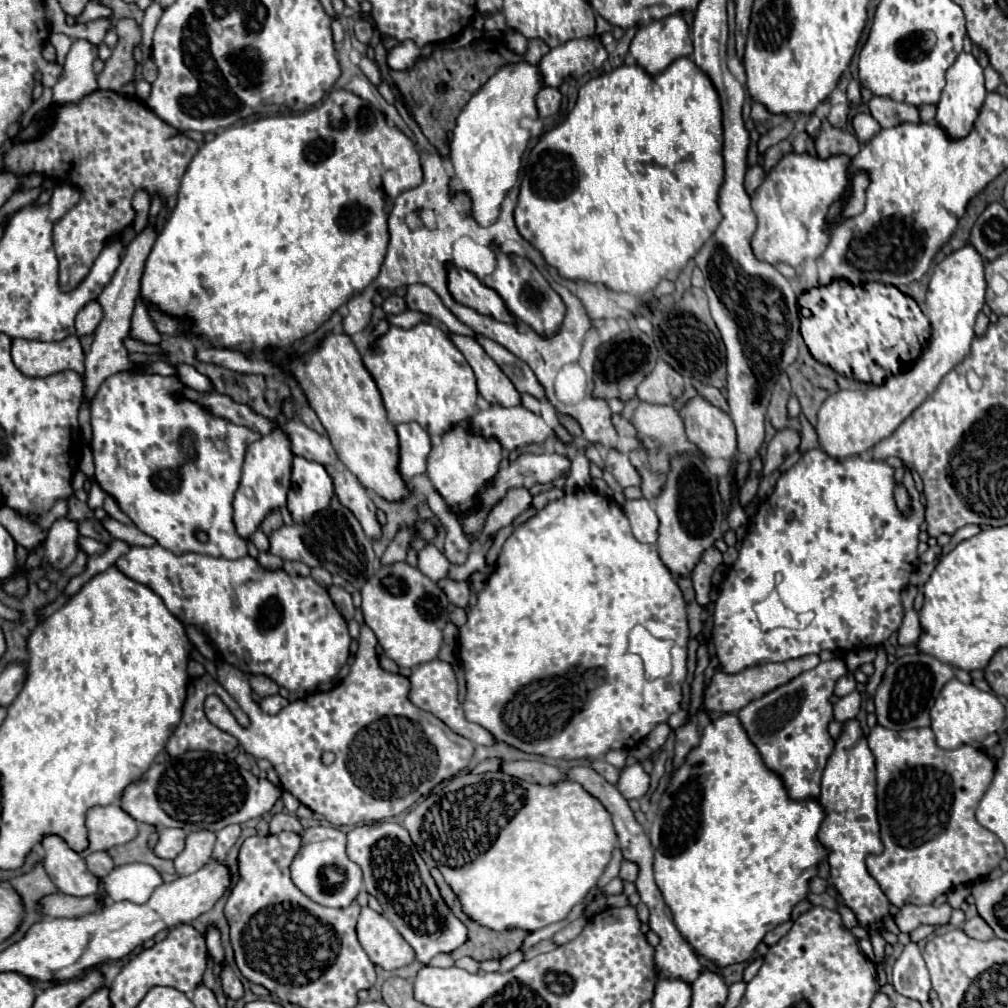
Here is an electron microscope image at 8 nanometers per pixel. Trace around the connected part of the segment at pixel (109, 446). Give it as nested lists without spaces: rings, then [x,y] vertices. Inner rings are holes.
[[[123,372],[123,374],[115,374],[111,378],[105,378],[103,384],[97,390],[97,398],[91,400],[91,426],[93,426],[93,456],[95,456],[95,480],[97,484],[115,498],[115,502],[119,504],[121,510],[125,510],[125,514],[135,522],[135,526],[139,530],[143,530],[145,534],[153,536],[157,540],[157,544],[161,544],[163,548],[175,552],[175,554],[183,554],[183,552],[199,552],[199,554],[211,554],[211,556],[221,556],[221,558],[229,558],[235,560],[239,556],[247,554],[247,540],[243,540],[233,524],[233,496],[235,490],[239,486],[241,480],[241,466],[243,466],[243,456],[245,450],[251,442],[259,440],[261,436],[245,426],[235,426],[231,422],[223,422],[223,418],[207,418],[207,414],[203,414],[203,410],[199,410],[199,406],[191,406],[191,402],[187,402],[187,406],[179,406],[179,402],[175,402],[175,398],[171,398],[171,388],[179,388],[183,386],[179,382],[177,376],[151,376],[151,374],[137,374],[137,372]],[[201,530],[207,534],[207,542],[199,542],[195,532]]]

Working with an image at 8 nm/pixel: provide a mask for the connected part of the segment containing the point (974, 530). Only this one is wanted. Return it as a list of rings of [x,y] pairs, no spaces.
[[[968,524],[960,528],[953,534],[951,542],[947,546],[944,546],[942,548],[942,555],[945,555],[947,554],[947,552],[950,552],[953,548],[955,548],[955,546],[957,546],[957,544],[959,544],[959,542],[967,538],[971,538],[975,534],[978,534],[980,531],[981,528],[974,524]]]

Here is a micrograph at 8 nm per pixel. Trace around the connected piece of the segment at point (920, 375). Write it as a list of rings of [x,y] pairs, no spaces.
[[[963,246],[961,250],[949,254],[943,262],[935,266],[925,298],[925,314],[931,324],[931,338],[927,342],[927,348],[915,360],[915,366],[911,370],[889,376],[881,386],[871,384],[865,392],[839,390],[831,394],[823,402],[819,410],[819,422],[815,426],[823,452],[835,458],[847,458],[863,454],[883,438],[891,436],[893,430],[929,394],[935,392],[941,378],[969,354],[971,340],[975,338],[975,316],[981,312],[985,304],[987,284],[983,278],[983,270],[985,262],[973,246]]]

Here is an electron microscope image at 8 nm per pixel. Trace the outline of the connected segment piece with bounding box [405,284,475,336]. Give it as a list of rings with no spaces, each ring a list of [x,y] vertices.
[[[411,284],[407,286],[407,294],[405,294],[405,302],[409,310],[419,310],[423,314],[429,314],[437,320],[441,320],[449,332],[455,334],[465,334],[465,336],[475,336],[475,332],[469,326],[463,326],[445,306],[443,302],[439,302],[439,296],[423,284]]]

